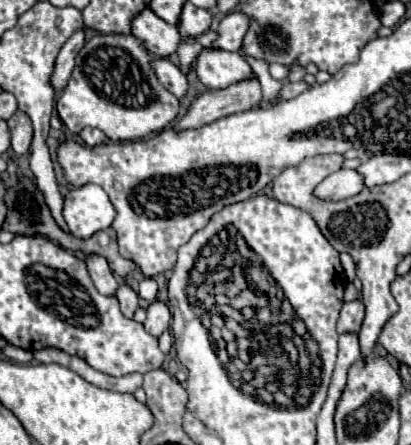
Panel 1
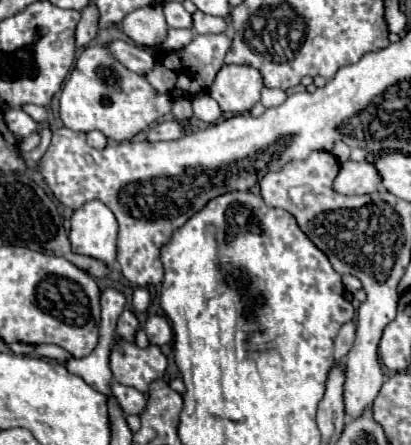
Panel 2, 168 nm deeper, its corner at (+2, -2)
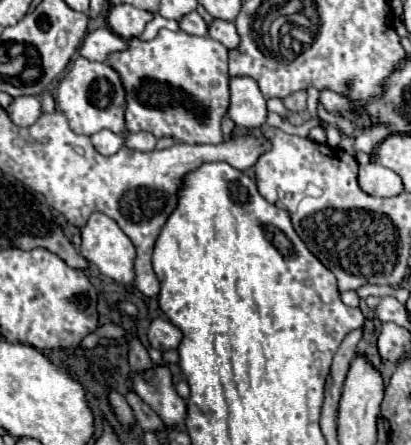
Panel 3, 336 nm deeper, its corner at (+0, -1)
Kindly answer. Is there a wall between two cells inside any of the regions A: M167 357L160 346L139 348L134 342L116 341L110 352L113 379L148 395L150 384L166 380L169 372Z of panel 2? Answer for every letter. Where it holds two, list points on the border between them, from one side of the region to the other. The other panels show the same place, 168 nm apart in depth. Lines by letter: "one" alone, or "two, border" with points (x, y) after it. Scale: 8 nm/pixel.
A: one

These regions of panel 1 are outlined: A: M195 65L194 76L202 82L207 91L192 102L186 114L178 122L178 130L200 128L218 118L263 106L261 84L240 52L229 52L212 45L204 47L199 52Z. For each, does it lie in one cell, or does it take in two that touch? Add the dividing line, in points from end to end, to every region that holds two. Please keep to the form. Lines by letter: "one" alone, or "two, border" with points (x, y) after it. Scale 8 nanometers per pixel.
A: two, border (253, 74), (225, 87), (207, 89)

